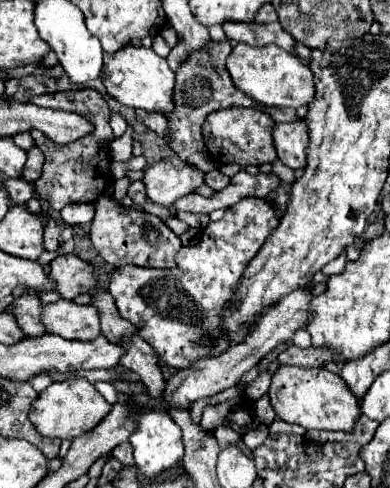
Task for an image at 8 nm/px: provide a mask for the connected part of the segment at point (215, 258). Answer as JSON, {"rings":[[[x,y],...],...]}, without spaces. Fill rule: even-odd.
{"rings":[[[252,197],[252,199],[242,199],[240,203],[236,203],[236,205],[228,207],[228,209],[226,209],[226,213],[224,213],[224,217],[222,217],[220,221],[216,221],[216,223],[208,223],[208,227],[200,233],[200,243],[198,243],[198,245],[192,245],[192,247],[182,247],[182,249],[178,251],[178,255],[176,255],[176,269],[172,269],[172,271],[168,271],[168,269],[144,269],[144,267],[136,267],[136,265],[116,267],[116,271],[110,275],[108,293],[114,297],[120,317],[122,317],[122,319],[126,319],[126,321],[130,321],[132,325],[136,325],[136,327],[140,329],[140,337],[148,339],[148,343],[150,343],[152,347],[156,347],[156,351],[158,351],[160,359],[162,359],[166,365],[176,367],[176,369],[186,369],[186,367],[188,367],[188,365],[192,365],[196,359],[204,359],[204,357],[208,357],[208,355],[218,355],[220,351],[224,351],[224,349],[226,349],[226,347],[230,347],[230,345],[240,343],[240,339],[244,339],[244,337],[248,335],[248,327],[244,327],[244,331],[236,331],[236,333],[232,333],[232,335],[220,335],[220,331],[218,331],[218,325],[220,325],[220,311],[224,311],[224,307],[228,307],[228,301],[230,301],[230,297],[232,297],[232,291],[234,291],[236,283],[240,281],[240,277],[242,277],[242,271],[244,271],[246,263],[248,263],[248,261],[250,261],[250,259],[252,259],[258,251],[260,251],[262,243],[266,241],[266,237],[268,237],[268,235],[270,235],[276,227],[278,227],[278,219],[276,219],[274,207],[272,207],[266,199],[256,199],[256,197]],[[208,333],[218,333],[218,335],[220,335],[220,339],[218,339],[216,343],[212,343],[212,347],[200,347],[196,341],[204,339],[204,335],[208,335]]]}

